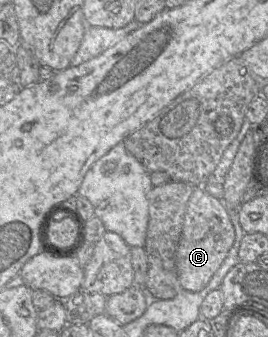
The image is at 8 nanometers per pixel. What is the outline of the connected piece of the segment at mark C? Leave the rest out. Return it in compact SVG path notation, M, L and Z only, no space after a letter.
M203 186L194 187L187 203L182 234L176 250L177 275L181 288L203 290L225 260L235 241L235 230L224 203L208 194Z

